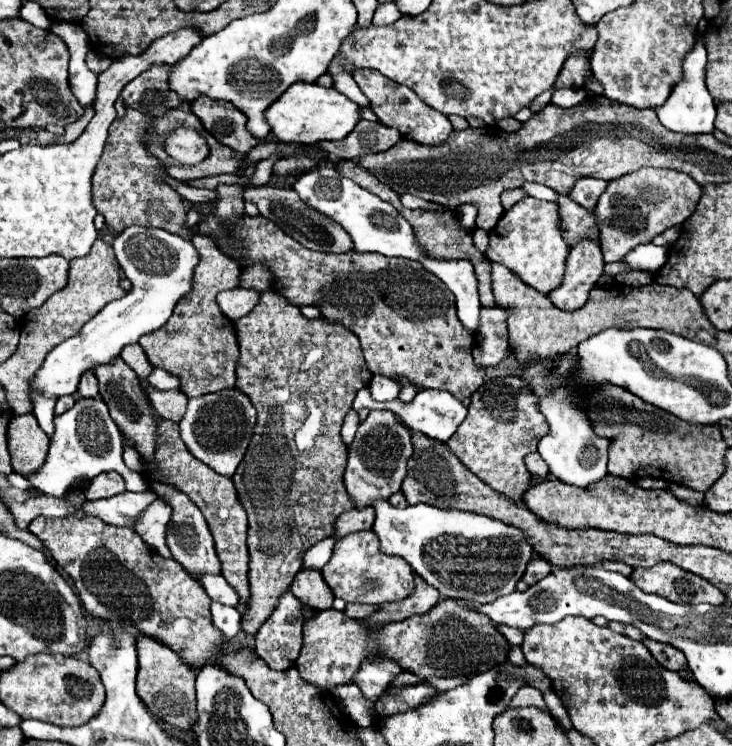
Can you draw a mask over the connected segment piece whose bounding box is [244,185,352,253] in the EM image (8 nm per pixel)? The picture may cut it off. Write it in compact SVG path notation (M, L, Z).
M250 187L244 189L244 201L250 201L254 205L258 205L260 215L270 219L272 223L276 223L286 235L290 235L292 239L296 239L298 243L302 243L308 249L314 251L328 251L328 253L346 253L352 251L352 241L350 235L330 217L318 213L316 209L308 207L294 189L278 189L278 187Z

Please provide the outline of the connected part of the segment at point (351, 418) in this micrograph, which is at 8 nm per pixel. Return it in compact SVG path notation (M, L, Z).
M348 411L346 419L344 419L344 425L342 425L342 441L344 441L344 445L352 443L354 435L356 435L356 429L358 429L358 423L360 423L358 415L354 411Z

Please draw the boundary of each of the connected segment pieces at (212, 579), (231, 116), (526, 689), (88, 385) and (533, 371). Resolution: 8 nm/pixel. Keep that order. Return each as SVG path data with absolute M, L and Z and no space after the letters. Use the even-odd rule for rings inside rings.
M204 573L198 577L198 581L212 601L220 601L220 603L232 605L232 607L238 605L238 593L232 591L232 587L226 583L226 579L222 575Z
M200 95L190 103L192 113L202 121L204 129L220 143L232 147L238 153L248 153L260 139L246 131L246 117L232 103L214 101Z
M526 683L524 687L520 687L520 691L514 695L514 699L512 699L510 707L526 707L526 705L536 705L536 707L542 707L542 709L546 709L546 711L548 711L548 707L546 707L546 703L544 703L542 693L540 693L538 689L530 687L528 683Z
M86 371L80 379L80 385L78 385L78 393L80 397L88 397L88 399L94 399L98 395L98 379L94 377L92 371Z
M532 361L526 365L526 381L532 387L534 393L540 397L540 411L550 423L550 433L540 439L538 453L546 461L550 477L560 479L562 483L576 485L576 487L588 487L590 483L596 483L602 479L606 471L606 449L608 439L598 437L592 427L584 421L584 415L578 415L578 409L574 405L562 405L562 397L554 397L552 391L548 391L548 383L544 375L548 373L546 361Z

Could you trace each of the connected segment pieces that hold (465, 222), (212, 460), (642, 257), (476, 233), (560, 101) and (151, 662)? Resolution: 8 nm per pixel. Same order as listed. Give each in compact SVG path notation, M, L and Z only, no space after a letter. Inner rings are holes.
M463 204L455 211L458 211L457 218L460 225L468 232L472 231L476 226L477 208L472 204Z
M222 389L218 393L188 399L188 409L180 421L180 435L184 445L196 459L206 463L220 475L232 477L250 445L254 425L256 409L252 407L248 395L238 389Z
M652 243L646 245L638 245L636 249L632 249L624 261L636 269L636 271L648 271L648 273L656 273L664 263L666 263L666 247L656 247Z
M474 229L474 231L472 231L472 239L474 239L474 243L476 243L476 249L484 255L486 249L488 249L488 231L484 231L484 229Z
M558 89L552 95L552 103L558 107L574 107L586 99L586 91L570 91L570 89Z
M136 635L136 649L138 649L138 677L136 677L138 697L146 703L148 711L156 719L170 723L178 729L190 729L192 723L196 721L196 693L194 693L196 671L184 665L174 651L170 651L156 639Z

